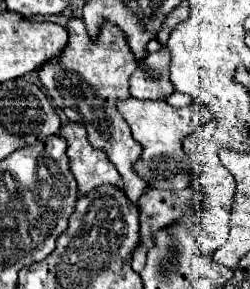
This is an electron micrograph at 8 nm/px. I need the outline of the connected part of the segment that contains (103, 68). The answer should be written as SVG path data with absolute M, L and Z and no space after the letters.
M70 19L68 33L70 39L64 53L56 57L56 61L48 61L48 65L38 71L40 81L52 101L66 113L66 117L86 127L88 141L94 147L102 149L116 165L124 183L126 197L132 203L138 203L138 199L144 195L144 189L148 187L144 179L134 171L134 163L140 159L142 145L134 141L128 123L116 109L116 103L120 99L130 97L128 79L136 69L136 61L132 61L132 51L128 49L124 35L120 35L120 29L116 29L114 25L104 27L104 33L100 33L100 41L90 41L82 19Z

